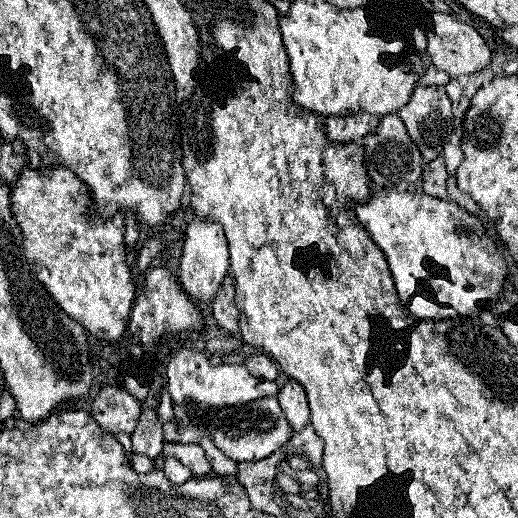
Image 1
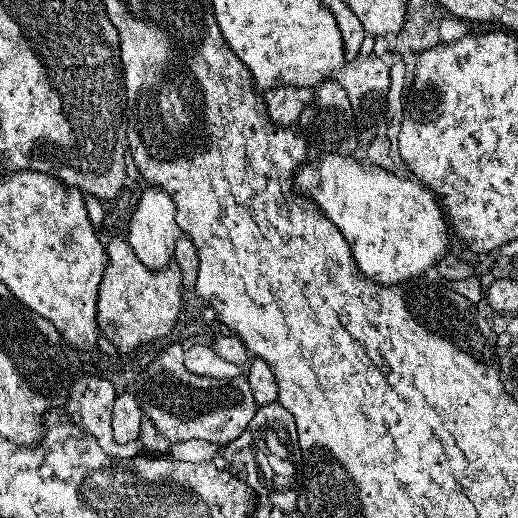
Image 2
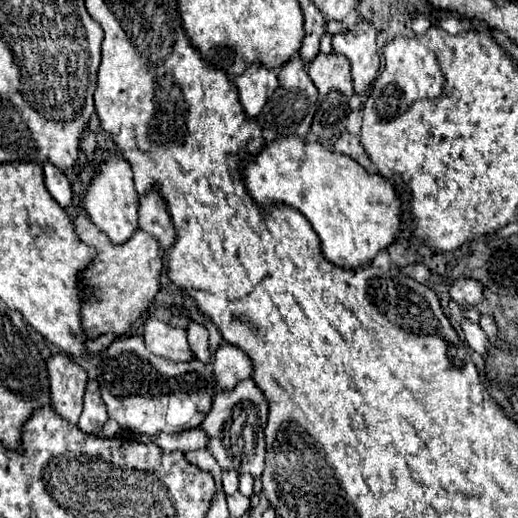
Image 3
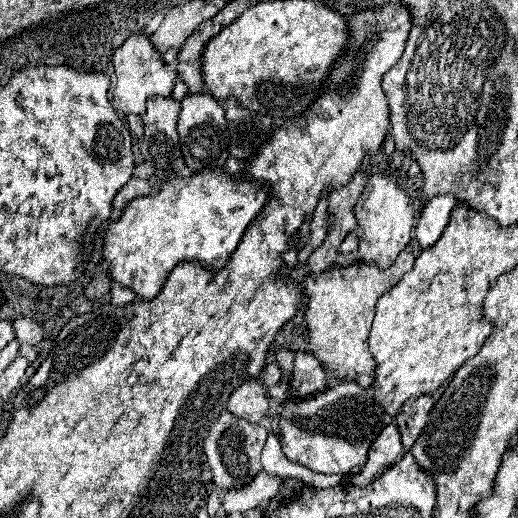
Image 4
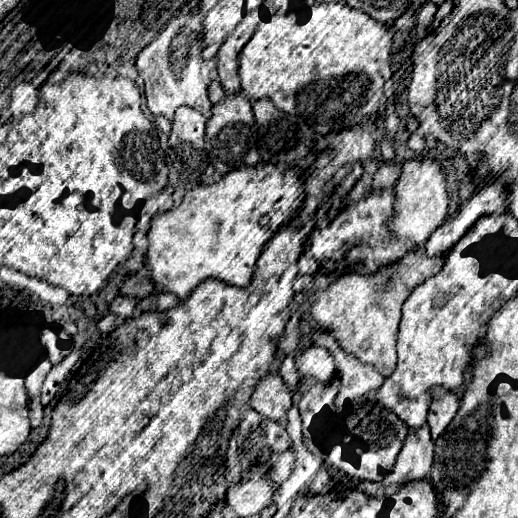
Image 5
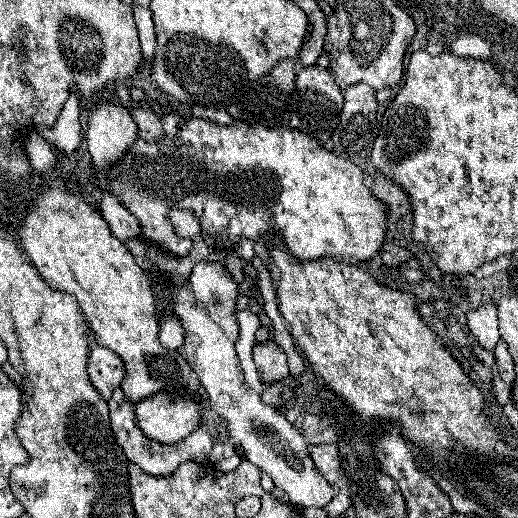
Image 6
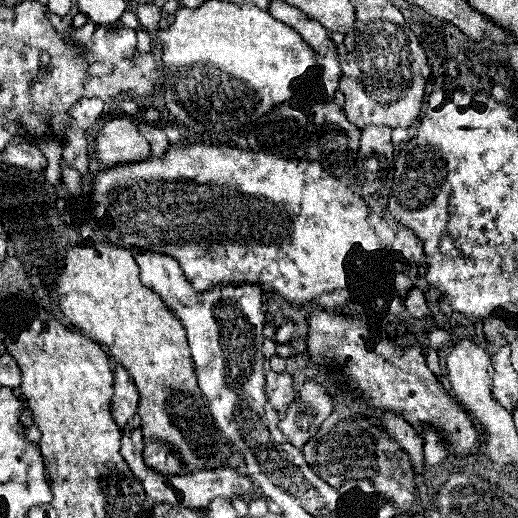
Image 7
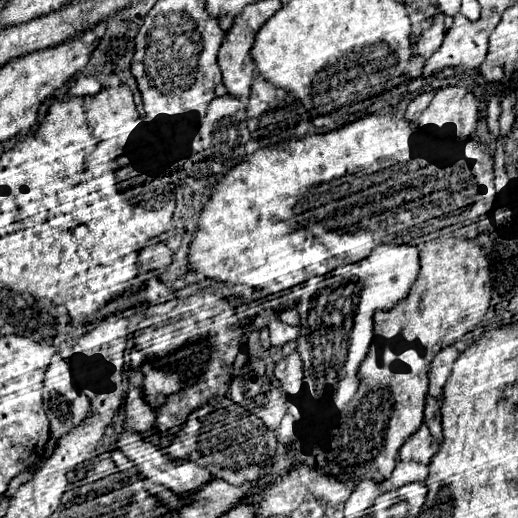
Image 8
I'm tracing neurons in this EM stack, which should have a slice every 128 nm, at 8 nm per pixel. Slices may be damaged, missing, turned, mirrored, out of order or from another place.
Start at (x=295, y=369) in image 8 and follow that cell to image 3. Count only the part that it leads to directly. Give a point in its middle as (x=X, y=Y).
(x=231, y=365)

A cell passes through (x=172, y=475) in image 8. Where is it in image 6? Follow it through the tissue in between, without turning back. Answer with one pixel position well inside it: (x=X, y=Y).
(x=326, y=458)

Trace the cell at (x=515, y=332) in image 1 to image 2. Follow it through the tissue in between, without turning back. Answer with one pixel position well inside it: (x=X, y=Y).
(x=471, y=288)

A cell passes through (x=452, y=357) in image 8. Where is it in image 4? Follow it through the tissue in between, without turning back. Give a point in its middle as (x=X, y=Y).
(x=411, y=418)

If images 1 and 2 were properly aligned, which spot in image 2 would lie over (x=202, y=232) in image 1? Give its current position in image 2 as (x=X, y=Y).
(x=158, y=220)

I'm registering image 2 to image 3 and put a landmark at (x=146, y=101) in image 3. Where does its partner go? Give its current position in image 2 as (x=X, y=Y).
(x=178, y=113)

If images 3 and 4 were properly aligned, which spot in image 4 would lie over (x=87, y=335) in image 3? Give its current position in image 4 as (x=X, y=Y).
(x=394, y=379)

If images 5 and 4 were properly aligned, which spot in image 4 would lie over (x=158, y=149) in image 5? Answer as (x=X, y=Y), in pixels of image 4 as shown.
(x=136, y=143)

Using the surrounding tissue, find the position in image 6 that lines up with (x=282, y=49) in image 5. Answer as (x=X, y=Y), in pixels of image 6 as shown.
(x=270, y=18)

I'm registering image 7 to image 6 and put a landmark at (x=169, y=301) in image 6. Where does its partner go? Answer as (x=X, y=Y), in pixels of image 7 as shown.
(x=186, y=333)

